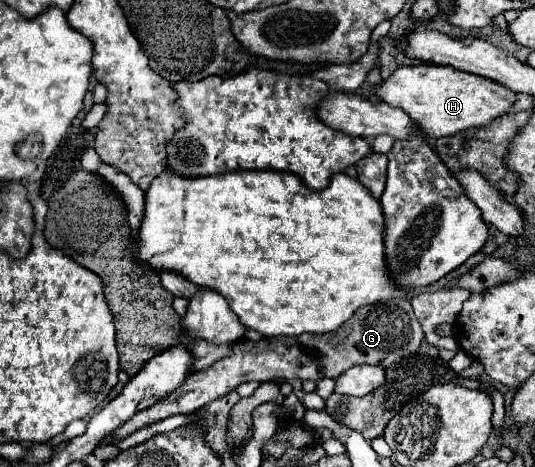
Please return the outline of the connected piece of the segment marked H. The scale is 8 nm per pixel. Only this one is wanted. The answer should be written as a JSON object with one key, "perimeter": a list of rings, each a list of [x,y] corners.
{"perimeter":[[[448,65],[400,67],[374,93],[388,105],[404,109],[404,113],[408,113],[424,133],[432,133],[432,137],[448,137],[466,129],[484,127],[510,113],[518,95],[488,77],[458,71]]]}

